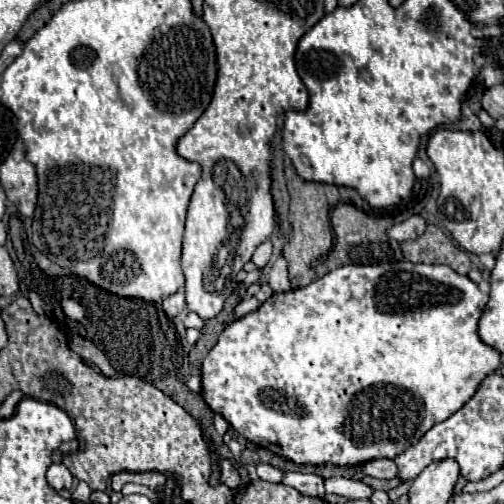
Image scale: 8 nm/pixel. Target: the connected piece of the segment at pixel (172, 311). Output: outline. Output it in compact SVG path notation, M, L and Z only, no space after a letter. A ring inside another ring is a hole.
M183 289L167 297L163 301L163 311L167 313L167 317L170 320L173 320L173 318L175 318L175 315L177 315L177 313L179 313L179 311L182 311L185 307L185 292Z

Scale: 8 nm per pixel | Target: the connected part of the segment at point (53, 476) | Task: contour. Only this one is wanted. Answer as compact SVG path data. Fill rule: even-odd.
M51 465L47 469L47 481L53 489L61 491L61 489L71 489L73 485L73 475L65 465Z

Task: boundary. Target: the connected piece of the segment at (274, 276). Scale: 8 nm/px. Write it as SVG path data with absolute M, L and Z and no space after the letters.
M279 257L273 267L271 267L271 273L269 273L269 287L275 291L275 293L285 293L291 289L289 285L289 277L287 277L287 261L283 257Z

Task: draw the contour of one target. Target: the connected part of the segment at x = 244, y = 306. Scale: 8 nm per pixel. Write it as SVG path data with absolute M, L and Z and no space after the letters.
M247 297L247 299L243 299L243 301L235 307L235 315L237 315L237 317L243 317L243 315L255 311L259 305L261 305L261 303L259 303L255 297Z

